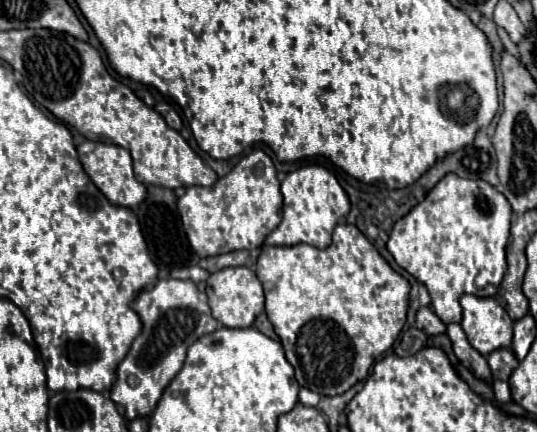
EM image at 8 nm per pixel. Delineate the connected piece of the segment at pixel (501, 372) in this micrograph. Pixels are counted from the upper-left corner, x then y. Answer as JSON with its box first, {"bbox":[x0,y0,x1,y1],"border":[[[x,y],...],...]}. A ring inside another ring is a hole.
{"bbox":[487,348,519,380],"border":[[[503,348],[503,350],[495,350],[495,354],[489,354],[487,358],[491,370],[493,370],[493,376],[499,378],[499,380],[509,380],[513,368],[519,364],[517,358],[513,356],[513,352],[509,348]]]}

